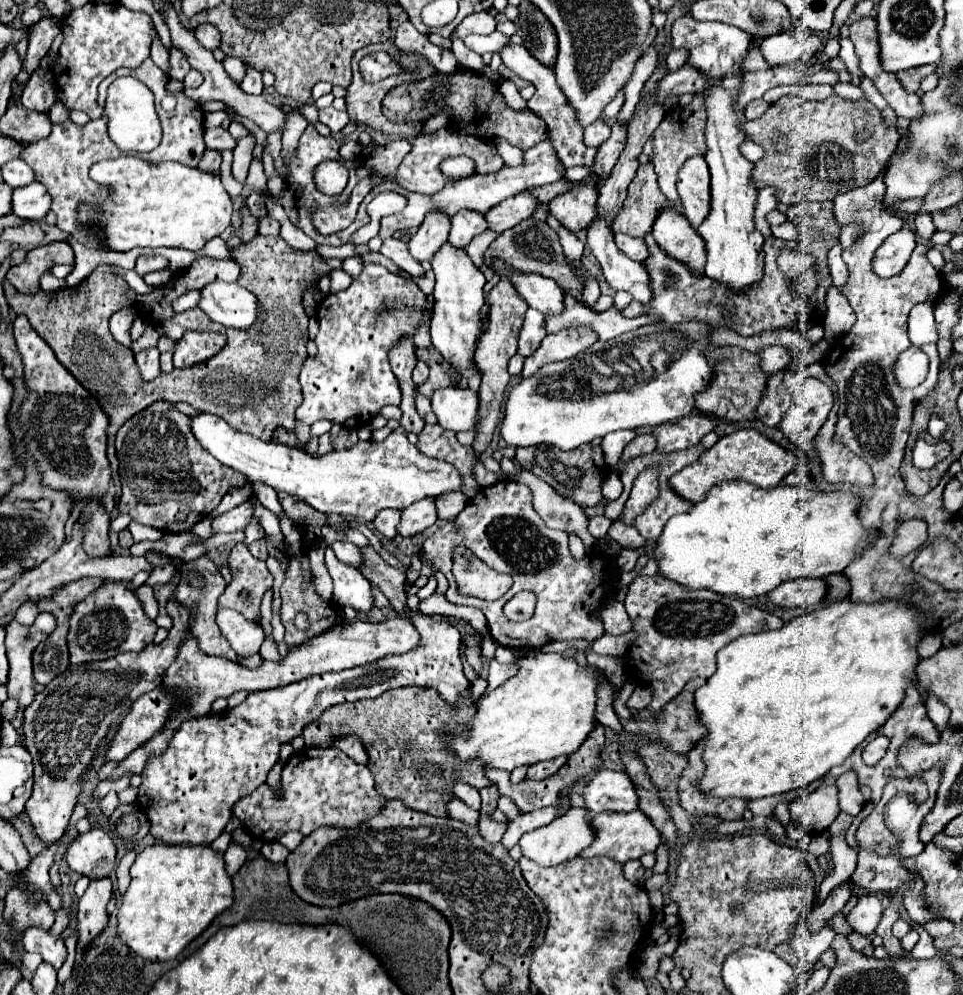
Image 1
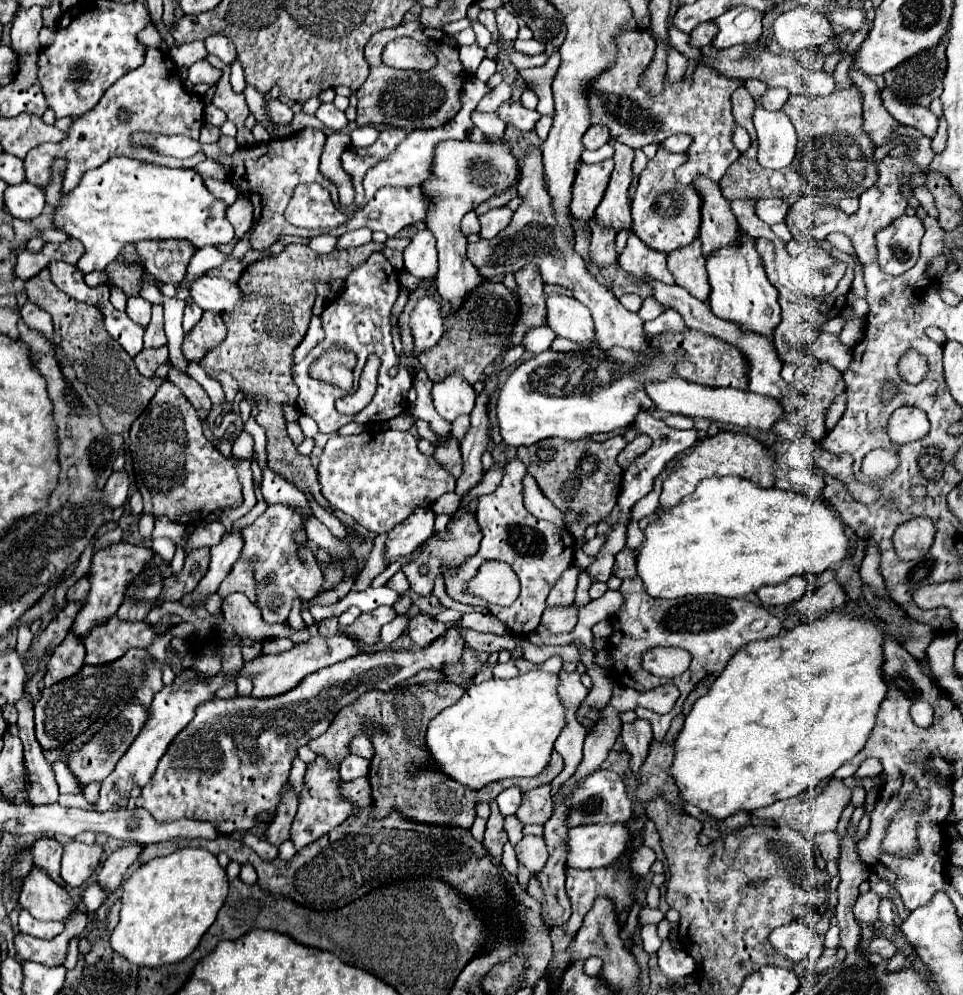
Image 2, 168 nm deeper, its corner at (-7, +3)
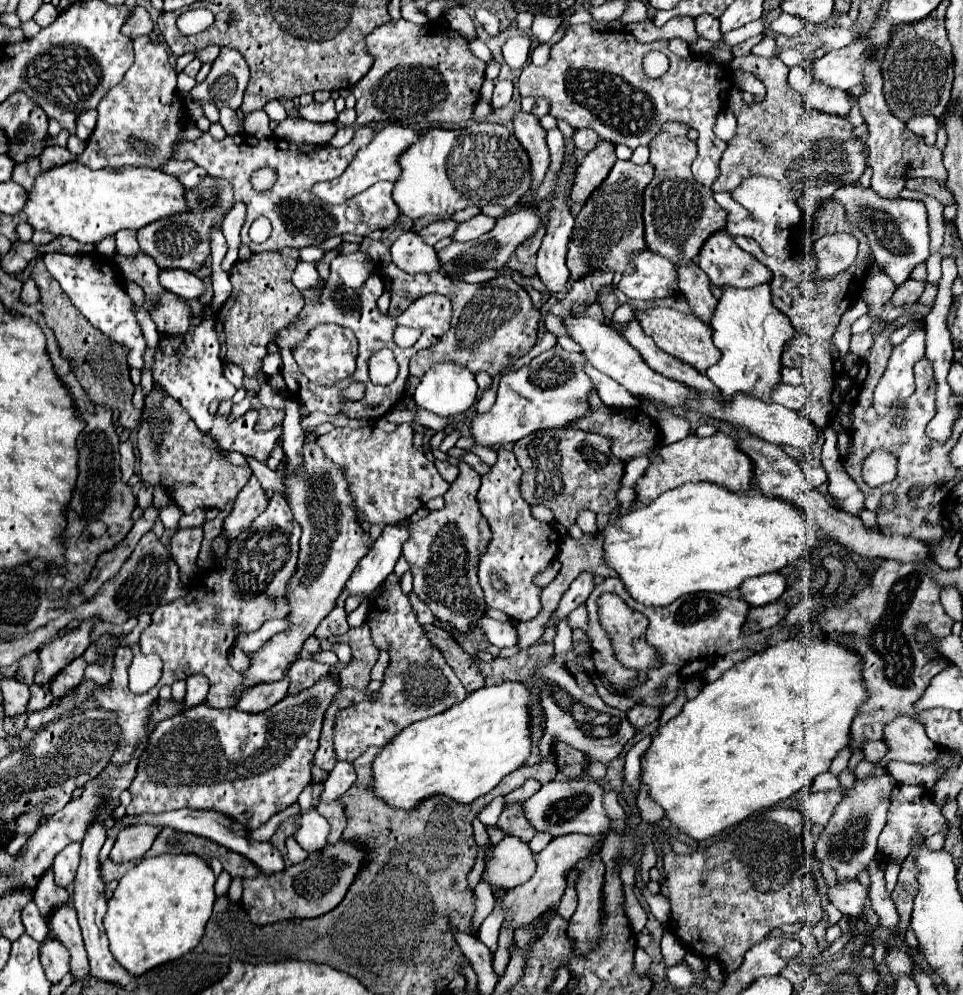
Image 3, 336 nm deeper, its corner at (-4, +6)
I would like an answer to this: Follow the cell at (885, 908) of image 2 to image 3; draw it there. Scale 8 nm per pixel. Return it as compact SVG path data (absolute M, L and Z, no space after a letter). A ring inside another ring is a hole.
M890 860L885 869L885 886L889 893L892 893L897 883L898 875L901 870L901 864Z

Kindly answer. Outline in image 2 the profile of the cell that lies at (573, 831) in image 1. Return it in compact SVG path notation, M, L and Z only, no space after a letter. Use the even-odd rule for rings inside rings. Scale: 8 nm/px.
M524 836L516 844L516 856L518 862L522 862L530 872L540 872L548 860L548 850L546 842L540 836Z

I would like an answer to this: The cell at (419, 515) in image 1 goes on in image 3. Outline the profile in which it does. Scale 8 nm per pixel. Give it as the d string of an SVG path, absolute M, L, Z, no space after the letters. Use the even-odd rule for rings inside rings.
M393 525L385 527L385 531L375 541L369 555L359 561L357 569L345 583L347 595L363 595L365 599L369 599L369 595L393 571L407 537L409 537L407 527L393 527Z

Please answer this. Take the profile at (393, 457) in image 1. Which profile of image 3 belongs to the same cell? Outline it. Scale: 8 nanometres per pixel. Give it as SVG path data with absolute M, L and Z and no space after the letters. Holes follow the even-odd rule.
M403 423L393 433L385 433L375 425L361 429L341 427L317 439L319 447L335 465L345 469L357 511L373 523L397 523L409 519L429 499L445 495L449 483L437 473L435 465L413 445L413 427Z

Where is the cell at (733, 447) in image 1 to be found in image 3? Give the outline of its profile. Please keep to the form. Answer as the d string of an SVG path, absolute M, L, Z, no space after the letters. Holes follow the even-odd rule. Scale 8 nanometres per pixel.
M691 433L683 441L665 445L653 457L649 471L645 471L645 475L635 483L635 495L637 495L637 501L641 501L643 505L649 505L653 499L657 499L667 489L675 489L689 481L693 481L693 483L711 481L733 493L741 493L741 491L749 489L751 477L753 477L753 465L749 461L749 457L737 449L735 441L729 435L715 433L713 437L699 437L699 435Z

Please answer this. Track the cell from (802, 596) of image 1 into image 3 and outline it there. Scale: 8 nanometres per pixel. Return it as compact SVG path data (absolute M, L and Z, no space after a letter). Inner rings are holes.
M767 573L767 575L757 575L753 579L747 579L745 583L741 583L739 591L741 591L741 599L747 605L767 605L777 601L783 591L787 589L785 577L779 573Z

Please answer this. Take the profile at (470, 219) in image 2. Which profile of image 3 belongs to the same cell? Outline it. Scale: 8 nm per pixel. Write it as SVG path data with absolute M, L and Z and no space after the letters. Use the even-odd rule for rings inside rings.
M447 219L447 221L435 221L435 223L431 223L431 225L425 225L425 227L417 229L417 233L421 235L421 239L423 239L425 243L435 245L437 241L449 237L449 235L455 231L455 227L457 227L457 223L451 221L451 219Z

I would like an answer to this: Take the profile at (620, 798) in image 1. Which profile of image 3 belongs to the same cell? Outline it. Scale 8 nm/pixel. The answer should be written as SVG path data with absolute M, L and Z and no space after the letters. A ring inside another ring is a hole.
M591 779L545 783L533 797L529 797L521 805L521 811L535 831L549 833L551 837L563 837L569 833L599 835L611 827L611 819L603 809L603 789Z

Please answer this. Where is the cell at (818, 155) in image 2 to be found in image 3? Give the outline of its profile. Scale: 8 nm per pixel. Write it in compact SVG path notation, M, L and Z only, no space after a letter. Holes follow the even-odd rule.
M749 53L735 57L731 69L757 75L767 87L767 99L759 105L747 105L741 101L739 89L729 93L727 105L735 113L737 133L727 141L727 149L719 161L721 175L713 183L713 191L733 191L747 175L763 175L777 179L787 189L803 189L815 199L825 201L835 189L859 181L867 167L865 145L853 137L853 125L847 117L823 115L807 107L803 97L789 87L789 69L777 57L765 59Z

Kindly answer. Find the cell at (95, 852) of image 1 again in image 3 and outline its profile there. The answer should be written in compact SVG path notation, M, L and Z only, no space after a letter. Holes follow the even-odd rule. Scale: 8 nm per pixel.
M69 843L53 861L53 875L57 887L67 887L75 879L75 871L79 867L79 851L81 843Z

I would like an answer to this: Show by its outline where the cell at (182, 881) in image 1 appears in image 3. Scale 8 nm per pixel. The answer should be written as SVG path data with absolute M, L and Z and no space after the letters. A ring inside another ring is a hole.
M159 855L151 859L143 859L137 863L127 875L119 881L113 897L107 901L107 913L103 917L103 925L109 937L109 949L117 963L125 967L133 977L143 975L145 971L179 959L181 955L189 953L197 947L203 937L205 923L211 917L211 909L215 903L215 875L211 867L201 861L197 855Z

